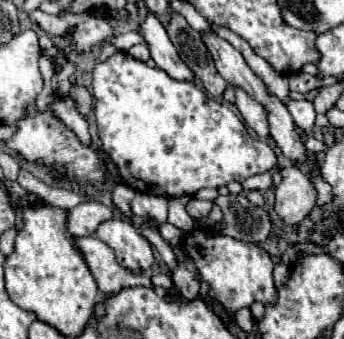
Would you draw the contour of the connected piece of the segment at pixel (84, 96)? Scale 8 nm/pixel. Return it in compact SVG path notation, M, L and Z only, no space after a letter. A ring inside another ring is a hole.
M73 84L73 86L71 86L71 90L69 90L69 96L73 98L73 102L75 102L77 110L79 110L83 116L87 116L87 114L89 114L89 108L91 108L91 102L93 102L93 98L91 98L89 90L87 90L85 86Z

